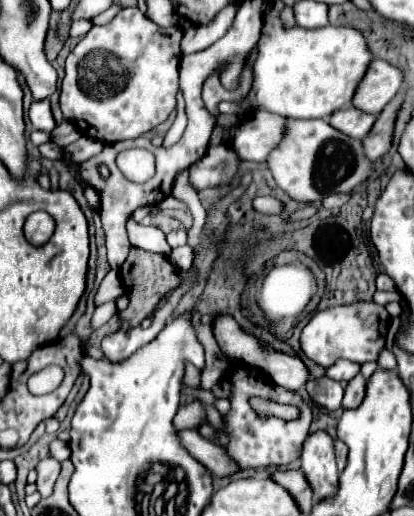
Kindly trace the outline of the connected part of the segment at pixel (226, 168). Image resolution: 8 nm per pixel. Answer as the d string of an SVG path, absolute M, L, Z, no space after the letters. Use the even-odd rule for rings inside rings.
M227 144L209 146L207 154L189 168L189 180L193 188L219 188L233 180L241 164L241 158Z

